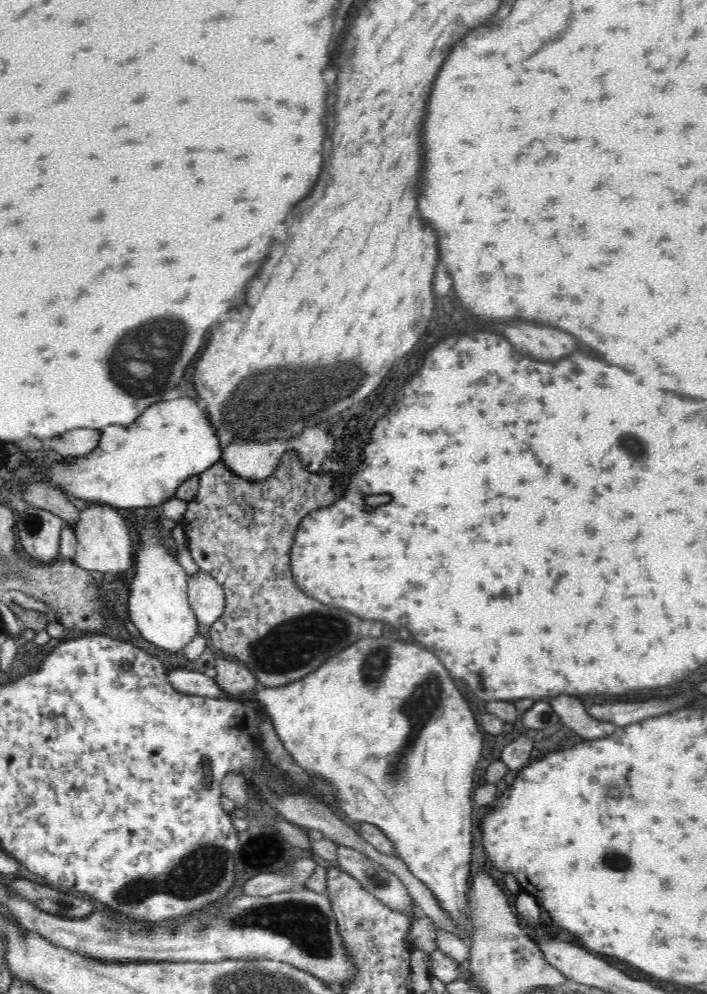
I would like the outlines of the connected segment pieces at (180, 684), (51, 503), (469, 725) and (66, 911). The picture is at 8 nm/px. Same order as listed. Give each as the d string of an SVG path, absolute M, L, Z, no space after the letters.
M170 670L168 680L181 693L218 699L234 699L232 694L222 690L212 677L194 670Z
M44 480L22 485L23 499L34 508L47 510L59 516L68 526L77 523L78 515L82 512L72 502L66 500L66 495L60 488L50 485Z
M386 636L380 638L361 638L327 660L308 676L286 684L284 686L259 687L255 690L257 701L264 712L269 715L276 730L276 734L282 741L284 748L293 757L294 762L301 766L309 776L326 780L335 792L339 801L338 808L342 809L344 816L359 822L366 822L378 826L380 830L394 843L395 855L402 858L406 866L416 878L430 887L430 891L440 901L440 907L450 914L457 923L459 930L468 930L470 936L472 929L472 917L467 908L467 892L469 889L470 862L472 854L472 792L474 789L474 772L476 764L482 758L482 734L478 732L478 723L474 719L474 710L470 709L464 696L454 684L453 678L446 672L444 664L426 648L410 640L392 640Z
M12 877L7 890L21 896L24 900L35 904L43 912L61 918L82 918L96 910L92 899L76 898L76 896L58 891L50 885L40 885L25 877Z

